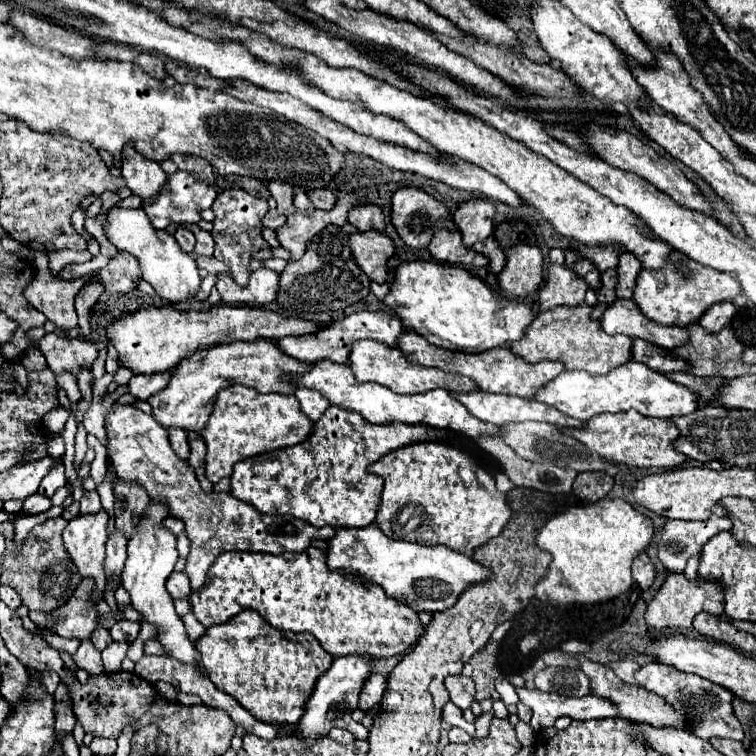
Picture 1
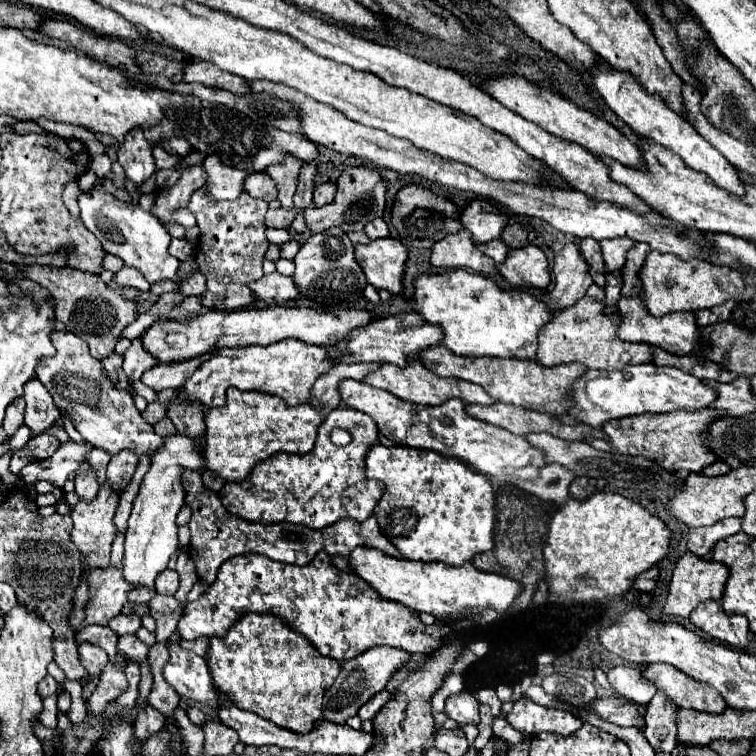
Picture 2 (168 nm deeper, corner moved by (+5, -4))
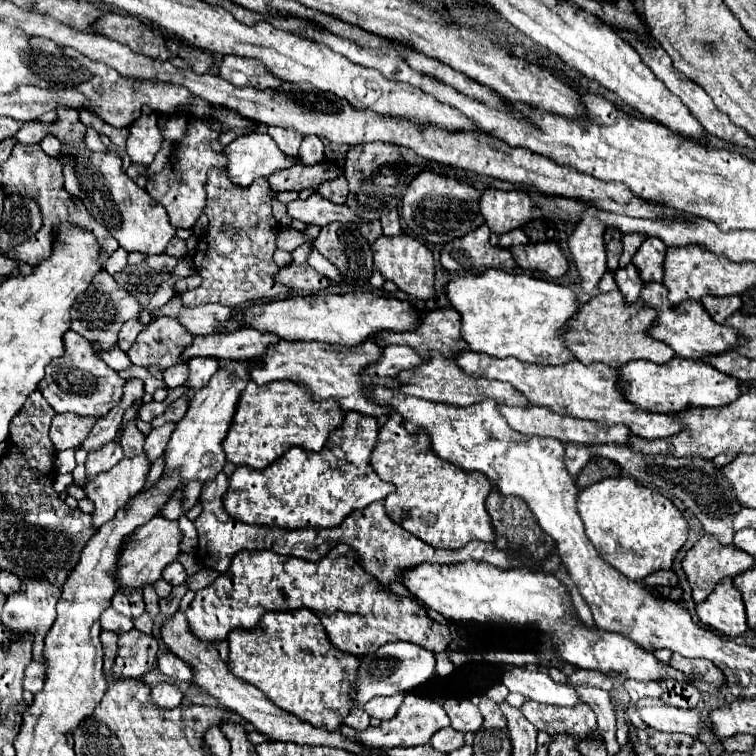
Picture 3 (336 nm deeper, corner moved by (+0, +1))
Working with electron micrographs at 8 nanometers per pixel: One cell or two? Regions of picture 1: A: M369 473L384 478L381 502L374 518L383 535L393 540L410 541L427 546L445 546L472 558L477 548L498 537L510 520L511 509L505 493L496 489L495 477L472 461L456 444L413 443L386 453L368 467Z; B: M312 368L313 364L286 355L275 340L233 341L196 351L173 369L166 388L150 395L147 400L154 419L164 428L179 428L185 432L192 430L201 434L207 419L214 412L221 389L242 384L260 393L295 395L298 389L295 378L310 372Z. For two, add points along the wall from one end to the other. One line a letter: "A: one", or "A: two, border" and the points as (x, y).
A: one
B: one

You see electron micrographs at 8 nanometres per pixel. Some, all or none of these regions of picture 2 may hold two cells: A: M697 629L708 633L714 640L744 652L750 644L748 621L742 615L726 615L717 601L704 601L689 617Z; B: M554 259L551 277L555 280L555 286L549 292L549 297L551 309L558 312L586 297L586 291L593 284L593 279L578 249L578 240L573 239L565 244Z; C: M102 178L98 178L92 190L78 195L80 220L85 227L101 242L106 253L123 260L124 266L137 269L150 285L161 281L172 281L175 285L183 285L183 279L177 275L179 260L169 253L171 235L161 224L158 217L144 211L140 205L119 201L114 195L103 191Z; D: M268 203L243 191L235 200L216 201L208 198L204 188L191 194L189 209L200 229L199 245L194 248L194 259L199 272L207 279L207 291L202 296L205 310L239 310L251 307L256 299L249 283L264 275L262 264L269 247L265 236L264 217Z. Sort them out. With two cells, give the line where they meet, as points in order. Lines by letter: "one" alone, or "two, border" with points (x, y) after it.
A: one
B: one
C: one
D: one

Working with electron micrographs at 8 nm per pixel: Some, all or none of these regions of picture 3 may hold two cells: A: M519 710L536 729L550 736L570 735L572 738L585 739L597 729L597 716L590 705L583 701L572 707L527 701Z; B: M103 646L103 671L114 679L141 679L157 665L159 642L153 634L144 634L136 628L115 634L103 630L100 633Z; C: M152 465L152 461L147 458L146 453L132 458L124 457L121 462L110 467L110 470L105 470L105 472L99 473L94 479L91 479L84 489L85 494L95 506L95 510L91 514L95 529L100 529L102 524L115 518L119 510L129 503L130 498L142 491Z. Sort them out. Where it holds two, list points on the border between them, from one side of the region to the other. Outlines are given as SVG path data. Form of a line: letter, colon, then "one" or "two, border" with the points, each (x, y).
A: one
B: two, border (119, 635), (111, 668), (112, 675)
C: one

